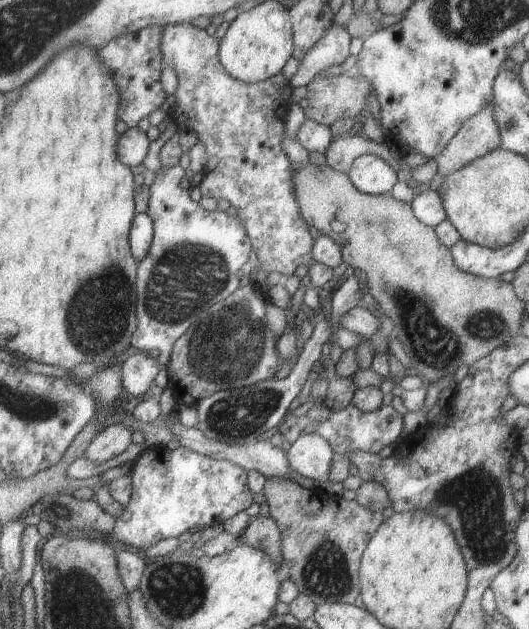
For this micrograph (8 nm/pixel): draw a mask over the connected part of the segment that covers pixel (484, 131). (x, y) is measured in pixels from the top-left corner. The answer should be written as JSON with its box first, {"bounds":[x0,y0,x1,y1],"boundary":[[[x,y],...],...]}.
{"bounds":[434,101,501,177],"boundary":[[[491,101],[484,109],[475,113],[470,119],[467,119],[460,129],[452,136],[448,145],[434,158],[438,164],[437,173],[440,177],[446,177],[453,171],[460,169],[462,166],[468,165],[471,161],[487,154],[488,152],[497,150],[501,147],[499,127],[493,118]]]}

